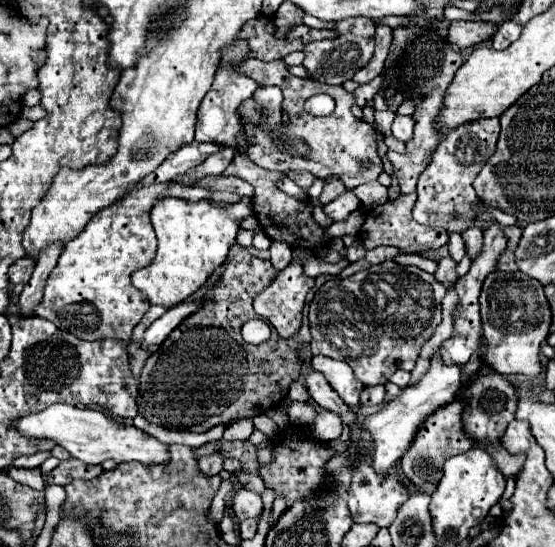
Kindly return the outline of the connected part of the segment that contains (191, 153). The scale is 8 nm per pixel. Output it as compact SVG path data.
M193 141L193 143L177 149L177 153L171 153L167 157L167 161L161 163L161 169L157 169L157 173L151 173L149 177L145 177L145 181L141 181L141 185L171 181L173 177L177 177L177 173L185 173L185 171L197 167L201 161L205 161L213 153L219 153L223 147L225 145L219 145L219 143Z

